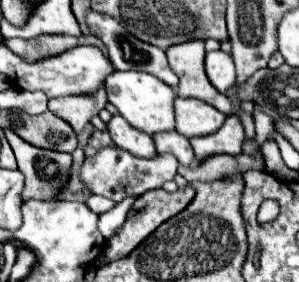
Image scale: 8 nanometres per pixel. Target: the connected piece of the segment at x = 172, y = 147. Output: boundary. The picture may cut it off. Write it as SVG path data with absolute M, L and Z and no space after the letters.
M164 131L164 133L154 133L152 139L156 143L158 153L174 153L174 157L178 159L180 165L190 167L190 165L196 163L192 145L184 135L176 133L176 131Z

